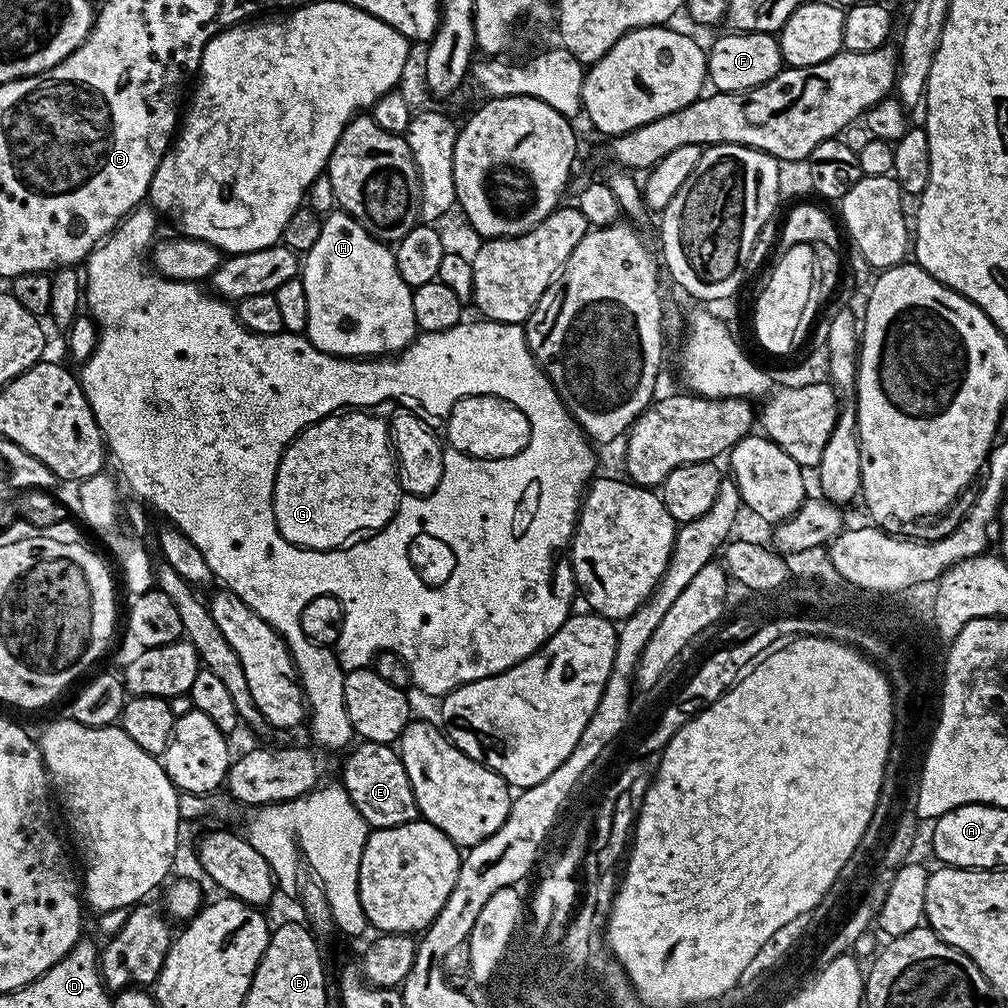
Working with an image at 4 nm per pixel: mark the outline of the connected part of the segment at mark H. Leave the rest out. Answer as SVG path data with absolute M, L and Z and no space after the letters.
M333 210L323 217L323 221L322 234L318 234L318 242L314 242L314 246L310 246L310 250L302 260L302 279L306 286L306 306L310 306L308 331L306 333L308 340L318 350L341 358L387 358L393 354L398 354L416 339L418 329L414 322L412 289L408 287L407 282L398 274L395 251L387 243L375 240L350 214Z

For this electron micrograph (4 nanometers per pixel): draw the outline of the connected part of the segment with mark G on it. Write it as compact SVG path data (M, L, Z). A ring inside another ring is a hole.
M341 410L302 429L289 443L278 462L272 491L276 529L291 544L330 552L349 542L385 528L396 516L402 499L400 478L387 419L368 410Z

